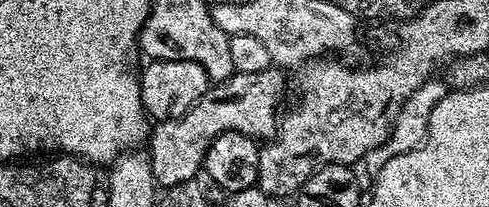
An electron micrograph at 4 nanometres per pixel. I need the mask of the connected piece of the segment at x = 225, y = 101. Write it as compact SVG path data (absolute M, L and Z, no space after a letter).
M275 65L261 69L261 73L236 71L228 79L208 86L206 93L180 119L156 122L149 131L151 175L156 184L166 189L192 182L203 166L209 145L226 131L236 131L256 141L270 140L277 130L277 120L284 106L283 90L289 87L288 76L286 79L282 74L286 75Z

